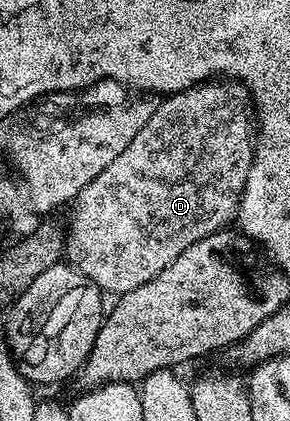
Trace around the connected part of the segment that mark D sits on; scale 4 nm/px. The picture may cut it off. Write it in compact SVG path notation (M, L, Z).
M234 79L204 83L184 93L164 96L153 111L153 119L89 187L75 198L71 227L66 230L65 257L72 269L85 275L104 294L122 295L149 283L181 251L201 239L226 230L236 220L239 200L255 157L253 102L247 88Z

